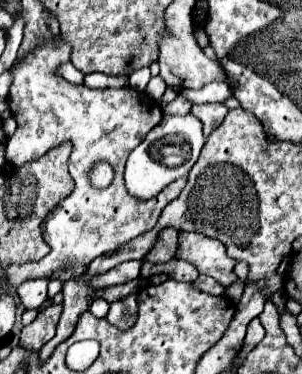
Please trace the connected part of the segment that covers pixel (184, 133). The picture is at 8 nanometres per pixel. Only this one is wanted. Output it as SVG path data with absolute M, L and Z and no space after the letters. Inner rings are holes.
M193 114L187 116L163 116L163 120L147 134L147 138L129 154L125 164L125 188L131 196L155 198L167 184L189 174L203 148L201 120Z

